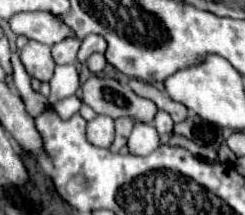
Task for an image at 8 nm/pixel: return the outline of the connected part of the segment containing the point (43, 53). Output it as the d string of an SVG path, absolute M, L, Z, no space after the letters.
M29 40L25 44L25 48L21 50L21 60L23 60L25 70L31 78L37 78L41 82L49 82L49 78L53 76L55 62L51 58L49 46L35 42L35 40Z

